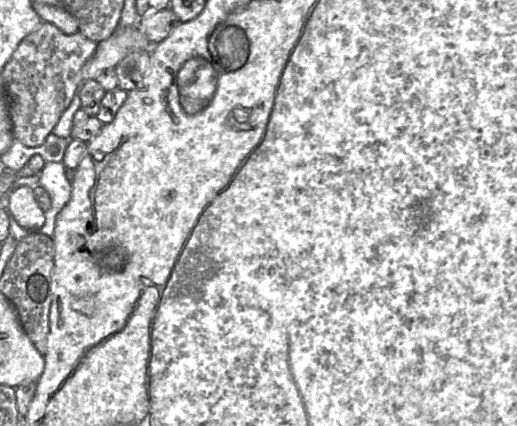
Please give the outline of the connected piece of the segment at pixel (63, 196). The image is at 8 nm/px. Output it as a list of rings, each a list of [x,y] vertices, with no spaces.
[[[45,162],[39,175],[39,185],[47,190],[51,197],[51,207],[45,212],[44,225],[40,233],[53,237],[56,218],[71,196],[72,186],[66,177],[66,168],[61,162]]]

